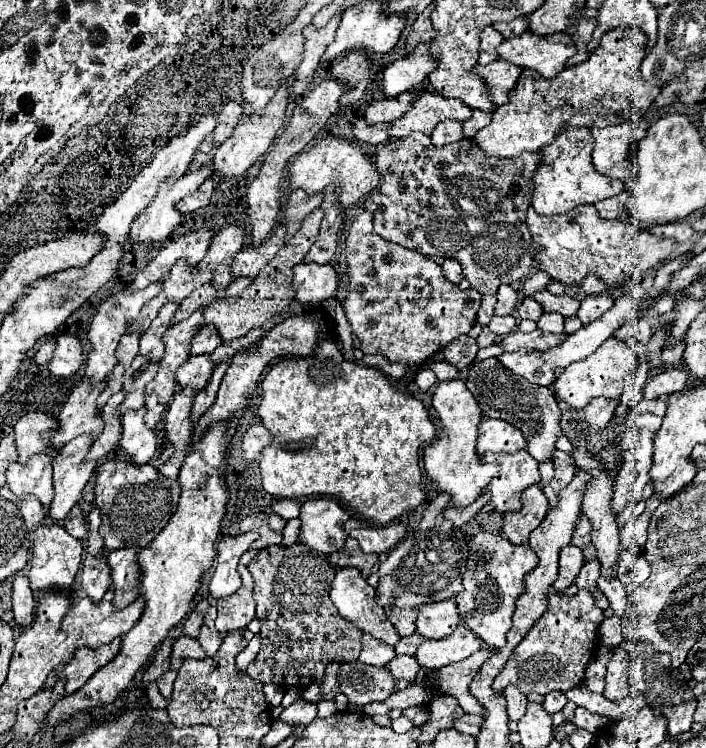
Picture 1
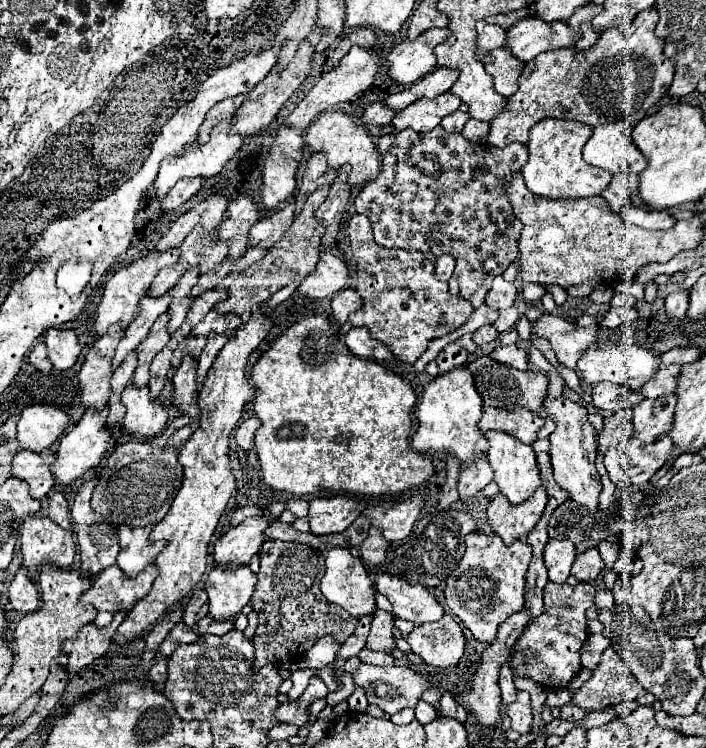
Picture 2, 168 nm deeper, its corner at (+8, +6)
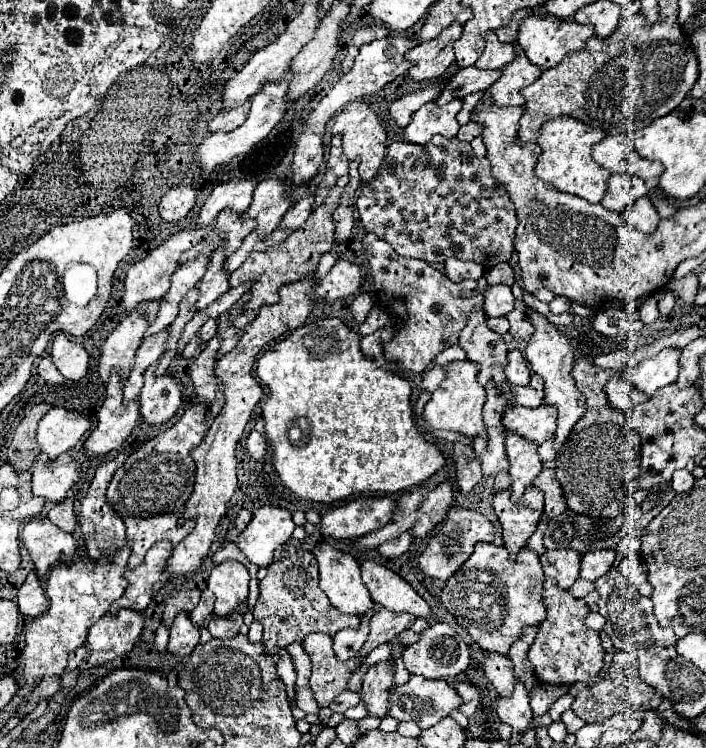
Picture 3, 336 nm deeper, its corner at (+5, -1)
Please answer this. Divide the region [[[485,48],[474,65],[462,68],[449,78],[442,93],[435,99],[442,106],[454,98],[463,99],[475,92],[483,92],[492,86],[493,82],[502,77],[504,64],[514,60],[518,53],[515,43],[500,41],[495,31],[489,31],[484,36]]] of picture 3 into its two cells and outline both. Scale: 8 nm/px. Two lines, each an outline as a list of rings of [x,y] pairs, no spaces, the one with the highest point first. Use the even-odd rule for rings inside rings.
[[[489,31],[484,36],[485,48],[473,66],[481,69],[495,70],[514,60],[518,53],[515,43],[500,41],[495,31]]]
[[[470,65],[462,68],[457,74],[449,78],[442,93],[435,99],[437,105],[442,106],[454,98],[463,99],[475,92],[483,92],[492,86],[493,82],[502,77],[505,66],[498,69],[481,69]]]

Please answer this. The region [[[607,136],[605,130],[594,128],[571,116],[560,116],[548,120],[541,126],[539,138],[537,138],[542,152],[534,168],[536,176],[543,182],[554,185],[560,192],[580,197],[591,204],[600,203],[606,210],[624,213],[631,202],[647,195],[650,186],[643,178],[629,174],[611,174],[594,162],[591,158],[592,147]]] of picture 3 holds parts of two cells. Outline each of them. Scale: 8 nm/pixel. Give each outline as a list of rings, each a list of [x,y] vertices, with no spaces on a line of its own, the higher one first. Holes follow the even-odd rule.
[[[560,116],[548,120],[541,126],[539,138],[537,138],[542,152],[534,168],[536,176],[543,182],[554,185],[560,192],[580,197],[591,204],[601,202],[611,173],[594,162],[591,151],[593,146],[607,136],[605,130],[594,128],[571,116]]]
[[[611,174],[608,178],[607,188],[603,194],[600,205],[606,210],[624,213],[638,198],[646,196],[650,186],[643,178],[629,174]]]

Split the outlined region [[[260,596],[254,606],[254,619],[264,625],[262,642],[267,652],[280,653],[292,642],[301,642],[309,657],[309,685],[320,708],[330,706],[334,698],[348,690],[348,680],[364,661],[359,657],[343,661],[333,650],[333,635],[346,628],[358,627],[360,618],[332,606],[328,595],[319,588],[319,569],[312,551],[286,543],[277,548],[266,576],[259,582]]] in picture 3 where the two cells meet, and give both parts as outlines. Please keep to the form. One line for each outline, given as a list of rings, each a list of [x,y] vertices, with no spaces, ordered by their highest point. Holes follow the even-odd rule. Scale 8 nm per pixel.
[[[286,543],[277,548],[266,576],[259,582],[260,596],[254,606],[254,619],[264,625],[262,642],[267,652],[280,653],[292,642],[301,642],[310,633],[336,635],[346,628],[358,627],[360,618],[332,606],[319,588],[319,569],[312,551]]]
[[[310,633],[301,641],[301,648],[309,657],[311,675],[309,685],[320,708],[330,706],[334,698],[348,690],[348,680],[364,661],[359,657],[343,661],[333,650],[333,635]]]

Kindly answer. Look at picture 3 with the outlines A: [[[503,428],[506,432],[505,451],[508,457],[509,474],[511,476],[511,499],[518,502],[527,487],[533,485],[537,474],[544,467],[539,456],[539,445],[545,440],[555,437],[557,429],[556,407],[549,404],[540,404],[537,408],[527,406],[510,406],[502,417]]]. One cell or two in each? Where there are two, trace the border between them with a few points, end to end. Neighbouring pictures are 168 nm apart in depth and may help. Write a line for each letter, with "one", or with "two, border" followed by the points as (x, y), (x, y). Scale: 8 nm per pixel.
A: two, border (506, 430), (515, 431), (521, 436), (539, 444)

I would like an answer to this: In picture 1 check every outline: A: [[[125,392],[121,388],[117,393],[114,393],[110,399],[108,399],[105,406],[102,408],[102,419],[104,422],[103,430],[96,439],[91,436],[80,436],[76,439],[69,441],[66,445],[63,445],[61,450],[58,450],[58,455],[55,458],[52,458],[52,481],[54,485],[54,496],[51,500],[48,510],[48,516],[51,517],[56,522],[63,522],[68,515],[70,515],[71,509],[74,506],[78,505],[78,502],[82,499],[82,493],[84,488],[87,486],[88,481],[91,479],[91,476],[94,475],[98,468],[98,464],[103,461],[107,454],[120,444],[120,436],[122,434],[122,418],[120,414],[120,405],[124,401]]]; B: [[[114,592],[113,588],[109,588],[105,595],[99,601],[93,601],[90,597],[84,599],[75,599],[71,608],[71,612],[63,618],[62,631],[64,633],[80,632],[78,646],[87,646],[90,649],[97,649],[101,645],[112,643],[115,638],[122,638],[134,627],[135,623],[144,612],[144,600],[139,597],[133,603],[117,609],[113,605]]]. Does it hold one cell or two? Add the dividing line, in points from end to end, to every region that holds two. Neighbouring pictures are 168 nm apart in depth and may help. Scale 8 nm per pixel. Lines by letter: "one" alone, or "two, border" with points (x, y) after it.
A: two, border (95, 439), (90, 444), (85, 458), (87, 460), (97, 459), (100, 461)
B: one

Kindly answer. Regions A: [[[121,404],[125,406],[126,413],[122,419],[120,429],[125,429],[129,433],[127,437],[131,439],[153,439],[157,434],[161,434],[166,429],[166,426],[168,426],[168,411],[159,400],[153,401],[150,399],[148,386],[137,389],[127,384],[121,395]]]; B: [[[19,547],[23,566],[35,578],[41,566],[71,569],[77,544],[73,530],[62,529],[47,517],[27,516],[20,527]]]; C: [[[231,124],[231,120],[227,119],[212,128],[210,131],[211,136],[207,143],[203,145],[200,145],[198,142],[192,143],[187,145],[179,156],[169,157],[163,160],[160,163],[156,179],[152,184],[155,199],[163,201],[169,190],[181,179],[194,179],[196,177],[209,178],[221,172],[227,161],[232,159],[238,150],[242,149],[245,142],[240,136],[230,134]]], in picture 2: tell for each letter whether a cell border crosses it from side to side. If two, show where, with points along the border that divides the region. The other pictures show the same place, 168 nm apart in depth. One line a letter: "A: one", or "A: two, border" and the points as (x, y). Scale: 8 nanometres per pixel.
A: one
B: one
C: one

